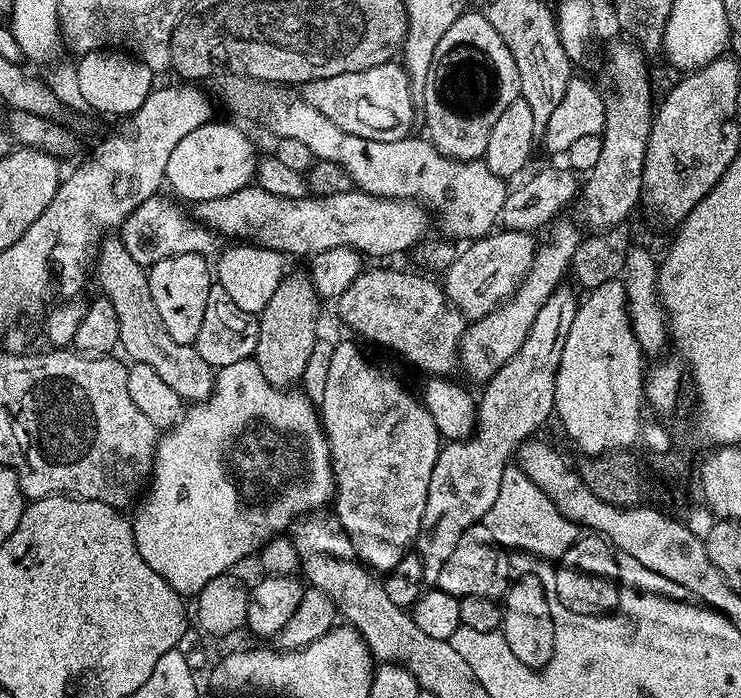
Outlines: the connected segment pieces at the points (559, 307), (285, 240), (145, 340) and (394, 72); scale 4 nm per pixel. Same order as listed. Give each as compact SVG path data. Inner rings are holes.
M561 286L554 294L550 294L542 310L538 310L538 318L534 318L534 326L530 326L530 334L526 334L526 342L522 342L518 354L506 361L483 385L484 393L478 396L476 427L472 435L441 447L434 462L434 474L430 474L430 490L426 490L426 510L422 514L418 537L418 555L424 567L425 581L436 581L438 574L442 574L442 566L446 566L446 558L450 558L454 546L458 546L458 538L462 538L470 526L483 521L490 506L494 506L494 498L498 498L498 490L502 490L502 474L509 468L511 461L508 459L511 456L513 459L520 445L535 437L539 433L536 431L547 422L548 415L553 415L558 366L562 362L562 349L566 347L566 334L570 334L570 325L574 323L577 303L578 296L568 286Z
M249 186L226 198L199 201L195 208L196 219L213 232L251 238L289 257L311 258L336 246L355 248L368 258L392 256L395 252L408 254L429 235L430 213L423 204L412 198L372 196L359 190L291 200L270 194L265 188Z
M116 234L109 235L99 245L98 259L94 264L94 280L96 276L101 290L104 291L101 292L103 299L108 300L114 306L114 314L118 314L119 347L124 348L123 355L133 364L150 366L184 401L207 401L216 387L216 372L202 359L202 354L198 354L196 347L179 344L174 342L174 338L170 338L166 326L162 326L158 306L154 306L154 298L150 295L145 265L140 265L124 246L125 241L120 236L118 238Z
M389 62L370 66L370 70L318 78L303 85L302 95L307 104L326 114L334 126L342 126L346 134L358 134L358 138L370 138L374 142L398 142L413 135L412 123L418 120L418 104L412 101L412 91L414 85L403 63Z

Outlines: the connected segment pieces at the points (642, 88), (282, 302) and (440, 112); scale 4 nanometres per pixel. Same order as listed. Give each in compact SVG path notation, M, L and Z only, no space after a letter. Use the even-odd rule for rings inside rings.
M627 38L612 40L608 44L608 80L616 91L616 97L610 100L610 107L604 117L604 130L602 133L602 154L598 154L598 162L594 162L591 172L587 173L582 184L582 195L578 204L584 207L584 220L592 230L605 230L623 225L641 203L644 187L642 186L642 166L646 154L646 142L652 129L654 115L654 100L652 104L652 84L648 81L648 64L645 53L636 47L633 41Z
M300 272L293 276L292 273L285 275L278 290L274 290L274 298L270 298L258 314L260 329L254 363L266 382L285 390L291 389L291 384L296 386L301 383L306 362L318 337L316 327L320 324L322 301L314 290L311 276Z
M464 11L446 30L442 42L434 46L434 58L430 62L430 74L426 74L422 85L424 104L422 100L422 124L428 127L427 139L433 146L452 160L479 160L486 150L486 142L490 142L490 130L498 123L500 115L506 111L510 102L521 99L518 66L514 66L514 54L506 50L506 42L494 26L490 26L487 15L483 11Z

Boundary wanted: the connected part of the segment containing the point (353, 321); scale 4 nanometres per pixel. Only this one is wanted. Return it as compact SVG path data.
M372 268L361 272L358 278L334 301L336 312L340 320L348 328L353 328L360 336L405 356L410 363L422 371L428 372L432 378L448 378L458 368L458 357L460 355L460 340L464 336L466 317L457 308L453 308L448 302L444 289L439 283L431 280L428 274L419 276L416 272L399 272L396 268Z

